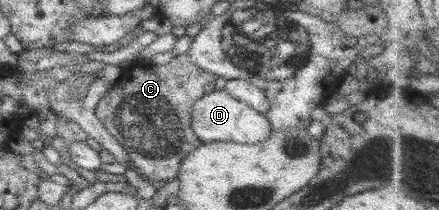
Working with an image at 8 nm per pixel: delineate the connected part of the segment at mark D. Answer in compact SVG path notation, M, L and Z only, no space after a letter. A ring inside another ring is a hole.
M225 89L211 91L194 102L191 128L204 144L217 141L253 144L270 137L272 131L265 114L232 97Z

